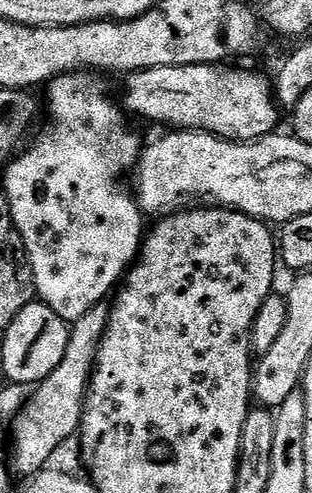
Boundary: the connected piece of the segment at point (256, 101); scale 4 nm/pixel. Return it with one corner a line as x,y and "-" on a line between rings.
205,63
136,71
125,76
126,92
121,102
131,116
167,123
170,129
207,131
209,135
240,143
271,134
277,128
274,126
280,112
271,80
269,83
254,71
229,71
228,68

